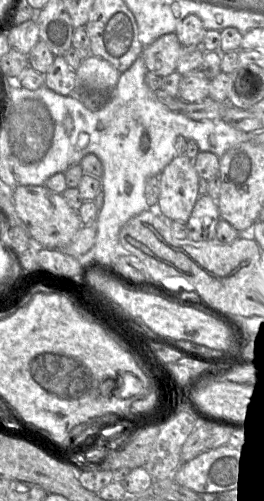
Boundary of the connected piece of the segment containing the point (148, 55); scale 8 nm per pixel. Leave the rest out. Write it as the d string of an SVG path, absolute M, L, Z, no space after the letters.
M167 33L144 47L141 56L149 72L165 77L175 71L182 47L175 33Z

